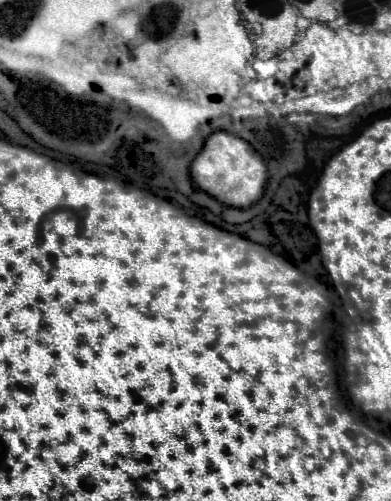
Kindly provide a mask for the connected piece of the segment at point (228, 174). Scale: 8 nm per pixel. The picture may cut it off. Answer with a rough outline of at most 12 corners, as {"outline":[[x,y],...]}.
{"outline":[[210,134],[190,166],[200,190],[234,208],[260,200],[268,172],[246,140]]}

